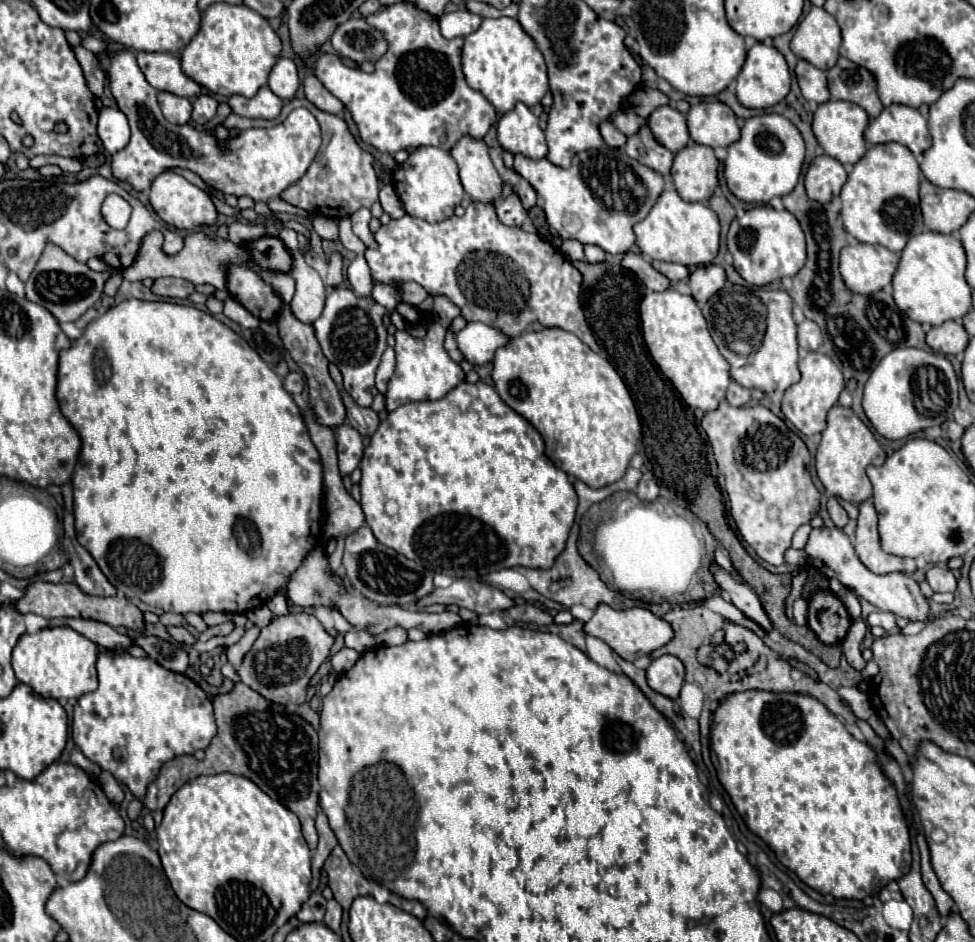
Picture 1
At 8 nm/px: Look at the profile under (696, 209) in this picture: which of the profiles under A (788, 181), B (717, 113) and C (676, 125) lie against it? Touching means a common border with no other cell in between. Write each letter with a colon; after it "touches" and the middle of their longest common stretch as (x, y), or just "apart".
A: apart
B: apart
C: apart

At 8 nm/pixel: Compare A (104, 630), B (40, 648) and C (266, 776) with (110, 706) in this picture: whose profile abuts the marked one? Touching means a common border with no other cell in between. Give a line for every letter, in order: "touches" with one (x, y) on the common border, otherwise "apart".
A: touches (111, 649)
B: touches (97, 678)
C: touches (161, 768)

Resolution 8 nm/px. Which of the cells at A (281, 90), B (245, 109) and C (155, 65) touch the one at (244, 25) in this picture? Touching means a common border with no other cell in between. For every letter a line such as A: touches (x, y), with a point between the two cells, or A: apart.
A: touches (270, 71)
B: touches (247, 96)
C: touches (186, 73)

